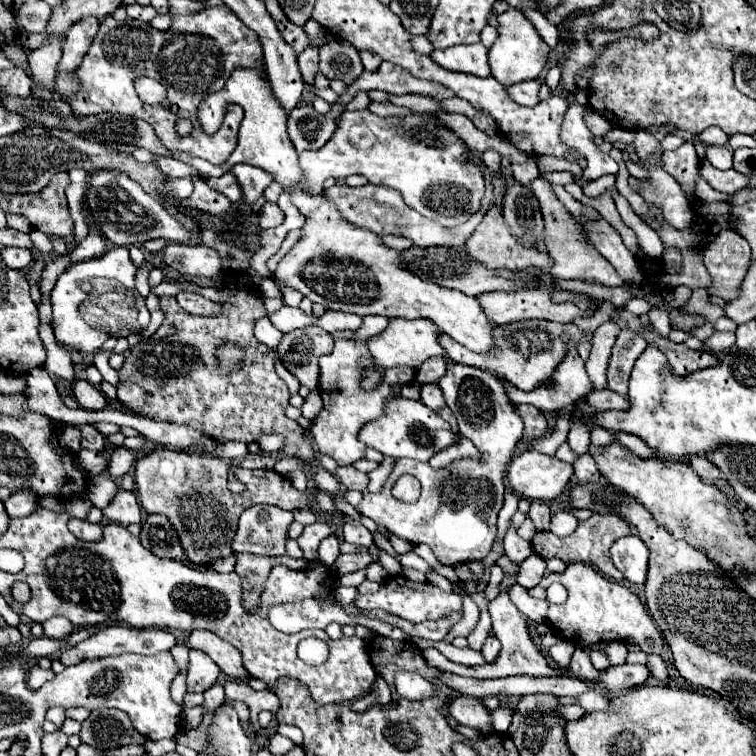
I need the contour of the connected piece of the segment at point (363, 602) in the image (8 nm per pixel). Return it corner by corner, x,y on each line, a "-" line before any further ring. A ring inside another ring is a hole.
402,575
390,576
379,587
379,591
371,597
359,597
353,601
355,607
359,609
383,609
387,613
393,613
397,617
403,617
407,621
419,623
419,621
435,621
451,615
457,609
463,609
463,597
455,593
445,593
439,587
431,583
413,583
408,579
403,579

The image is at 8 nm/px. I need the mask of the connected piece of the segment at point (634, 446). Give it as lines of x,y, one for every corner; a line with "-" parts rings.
617,431
615,433
617,435
617,441
619,443
623,443
623,447
627,447
629,451
633,451
635,455
639,455
639,457
653,457
655,455
655,451
641,439
641,437
637,437
637,435
633,435
633,433
625,433
625,431

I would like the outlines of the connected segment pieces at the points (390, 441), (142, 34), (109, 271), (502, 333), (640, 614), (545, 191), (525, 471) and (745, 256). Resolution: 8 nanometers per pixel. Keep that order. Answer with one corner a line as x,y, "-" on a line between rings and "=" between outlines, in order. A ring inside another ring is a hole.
393,397
383,405
383,415
361,427
357,435
367,447
389,455
389,457
409,457
417,461
429,461
437,451
453,445
457,437
453,435
447,421
443,421
435,411
425,407
421,401
411,401
403,397
=
207,7
203,13
199,11
199,13
187,15
187,17
175,15
173,25
167,31
157,31
145,21
129,21
127,23
127,21
117,21
117,19
113,19
109,15
109,17
105,17
101,21
99,33
95,35
87,57
83,59
81,67
77,69
77,77
81,79
81,91
77,91
77,95
73,99
69,99
69,105
73,107
77,117
87,117
87,115
97,115
97,113
111,111
111,113
121,113
121,115
143,119
153,125
157,137
161,139
161,143
169,151
185,151
185,153
191,153
195,157
207,159
213,165
221,165
221,163
225,163
229,159
229,155
237,147
237,131
239,131
239,125
241,125
241,119
243,119
243,109
239,105
229,105
229,127
221,127
215,135
209,137
209,135
199,135
199,121
195,119
195,107
209,93
223,89
225,79
235,69
240,67
251,68
258,64
264,64
263,62
263,47
261,47
261,43
259,43
259,39
255,35
255,31
245,27
243,21
239,21
239,17
233,11
229,11
227,7
-
141,75
159,79
167,87
167,91
169,91
167,103
163,103
163,105
147,105
147,103
143,103
139,99
139,95
135,93
133,83
-
171,103
179,105
179,113
175,115
175,119
189,119
195,125
193,131
187,137
181,137
175,131
177,121
173,121
173,113
169,111
=
113,247
97,259
87,259
67,267
67,271
57,279
57,285
51,293
51,303
55,337
81,349
83,353
95,353
101,347
101,343
107,339
103,331
111,337
127,337
131,333
145,331
149,325
145,299
135,291
135,265
131,263
129,251
125,247
-
83,293
89,297
81,303
81,309
75,311
75,307
79,307
79,299
83,299
-
79,313
91,327
79,319
-
139,323
143,323
143,327
139,327
-
135,327
139,327
139,331
135,331
=
515,321
515,323
493,327
495,347
489,353
473,353
467,347
455,343
445,333
439,335
439,345
445,349
447,357
451,357
451,361
479,367
483,371
491,371
493,375
501,375
507,381
511,381
517,389
531,391
531,389
539,387
541,381
549,379
553,375
555,367
563,361
565,351
567,351
563,337
569,337
575,345
583,337
591,339
591,335
583,335
573,323
563,325
563,323
551,323
551,321
=
569,563
563,573
545,575
545,579
537,587
529,589
529,593
533,597
545,599
545,591
553,583
553,579
559,581
561,585
565,585
565,589
569,593
569,597
567,597
567,601
563,605
549,603
547,621
549,621
551,629
557,635
561,635
569,643
581,645
581,647
589,647
593,643
611,641
611,639
621,639
621,641
633,639
633,641
637,641
641,645
643,651
647,651
647,653
661,653
663,637
661,637
659,629
655,627
655,623
651,621
651,617
647,615
647,611
641,605
639,597
633,591
629,591
625,585
605,579
591,565
-
647,639
653,639
655,647
649,647
=
537,177
531,181
531,191
539,201
541,213
543,213
543,221
545,222
543,241
547,245
547,251
553,259
553,267
547,273
553,273
555,277
561,279
593,279
601,285
607,287
619,287
625,281
617,275
617,271
613,269
613,265
591,245
587,243
589,239
583,237
583,227
579,225
579,221
563,207
563,203
555,197
551,183
545,177
=
525,451
509,463
509,487
525,499
551,501
559,497
573,477
573,465
539,451
=
721,229
719,235
709,243
709,247
703,251
703,259
705,259
705,267
713,279
713,285
709,287
709,295
715,295
723,301
729,301
737,295
739,289
739,281
743,281
745,273
747,273
747,265
751,263
751,251
749,251
749,243
733,229

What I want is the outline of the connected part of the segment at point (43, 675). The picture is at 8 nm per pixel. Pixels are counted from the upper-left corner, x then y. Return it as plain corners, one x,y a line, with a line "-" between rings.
33,665
33,667
29,669
29,673
27,673
27,685
29,685
31,689
39,689
43,683
51,681
53,677
55,677
55,673
53,673
51,669
41,669
39,665

